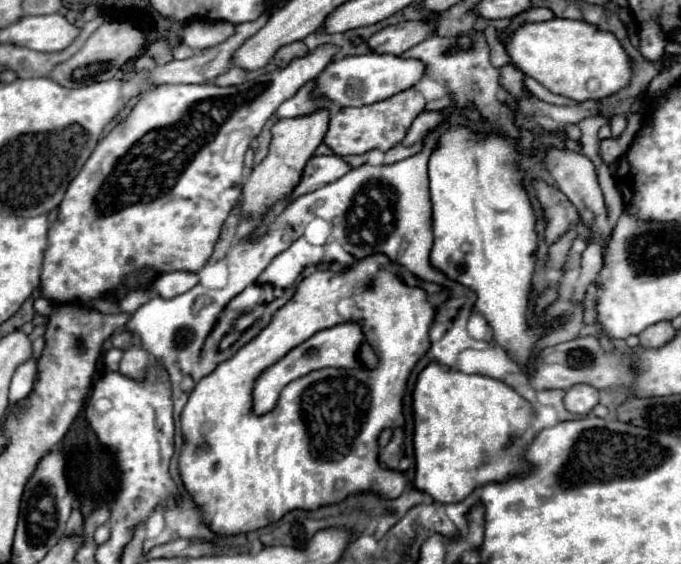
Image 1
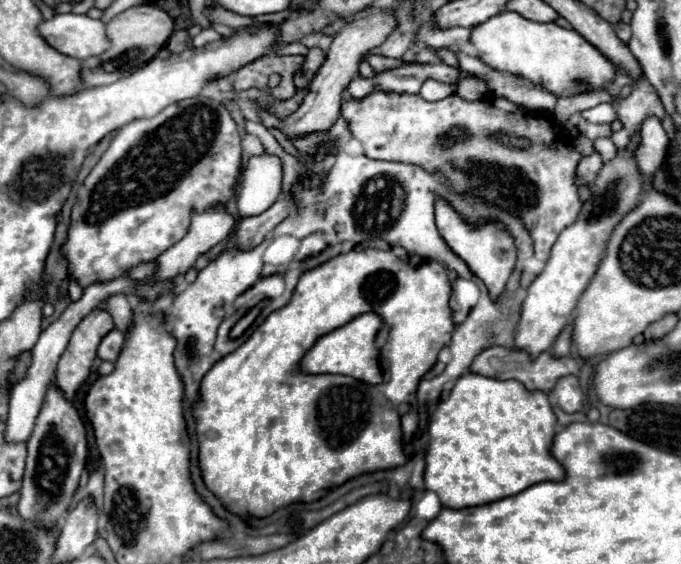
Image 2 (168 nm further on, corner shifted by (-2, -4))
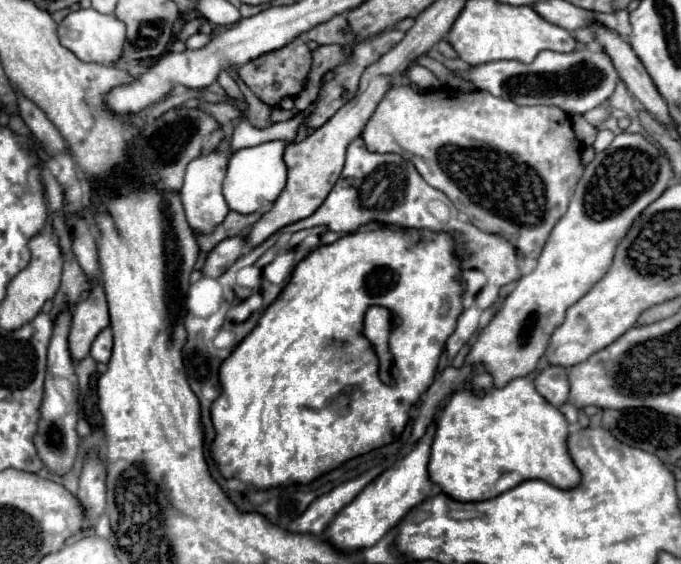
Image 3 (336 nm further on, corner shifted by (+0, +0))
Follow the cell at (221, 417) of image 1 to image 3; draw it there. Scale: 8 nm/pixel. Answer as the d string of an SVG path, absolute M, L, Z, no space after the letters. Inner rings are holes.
M378 228L378 230L370 230L370 232L346 234L340 240L336 240L334 244L316 248L310 256L306 256L296 266L288 286L282 290L278 300L272 302L270 308L264 310L256 328L234 348L234 352L222 362L222 368L218 370L220 380L222 380L222 396L218 396L218 400L214 400L214 404L210 408L210 416L212 416L212 424L214 424L214 440L210 444L210 456L216 462L218 472L224 478L238 478L242 482L258 488L258 490L268 490L268 488L274 488L280 484L310 484L318 476L342 466L342 462L346 462L346 460L352 460L352 458L362 456L370 450L376 450L376 448L382 448L386 444L396 442L400 438L400 434L404 432L404 426L408 422L408 410L426 392L426 388L434 380L438 358L444 350L448 336L454 332L456 320L462 312L462 294L464 294L464 286L460 282L458 258L454 256L454 240L450 234L444 234L444 232L438 234L438 238L430 244L410 244L404 230ZM374 304L386 304L388 310L394 310L394 316L400 322L394 326L389 338L389 349L399 373L394 384L380 382L378 368L376 368L376 354L374 354L370 342L366 342L366 338L360 334L364 312Z

